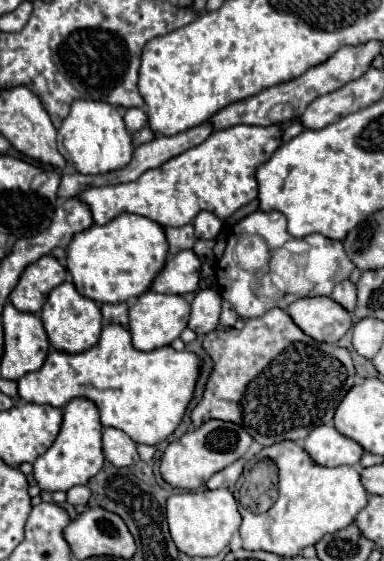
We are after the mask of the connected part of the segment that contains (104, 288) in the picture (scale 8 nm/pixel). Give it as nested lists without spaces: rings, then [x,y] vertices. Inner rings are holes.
[[[120,214],[104,226],[92,224],[88,230],[76,234],[66,248],[66,268],[72,274],[72,282],[82,296],[100,304],[104,302],[118,304],[118,302],[128,302],[130,298],[136,298],[150,288],[152,280],[166,262],[166,254],[168,254],[168,244],[160,224],[154,224],[154,220],[138,214]]]

